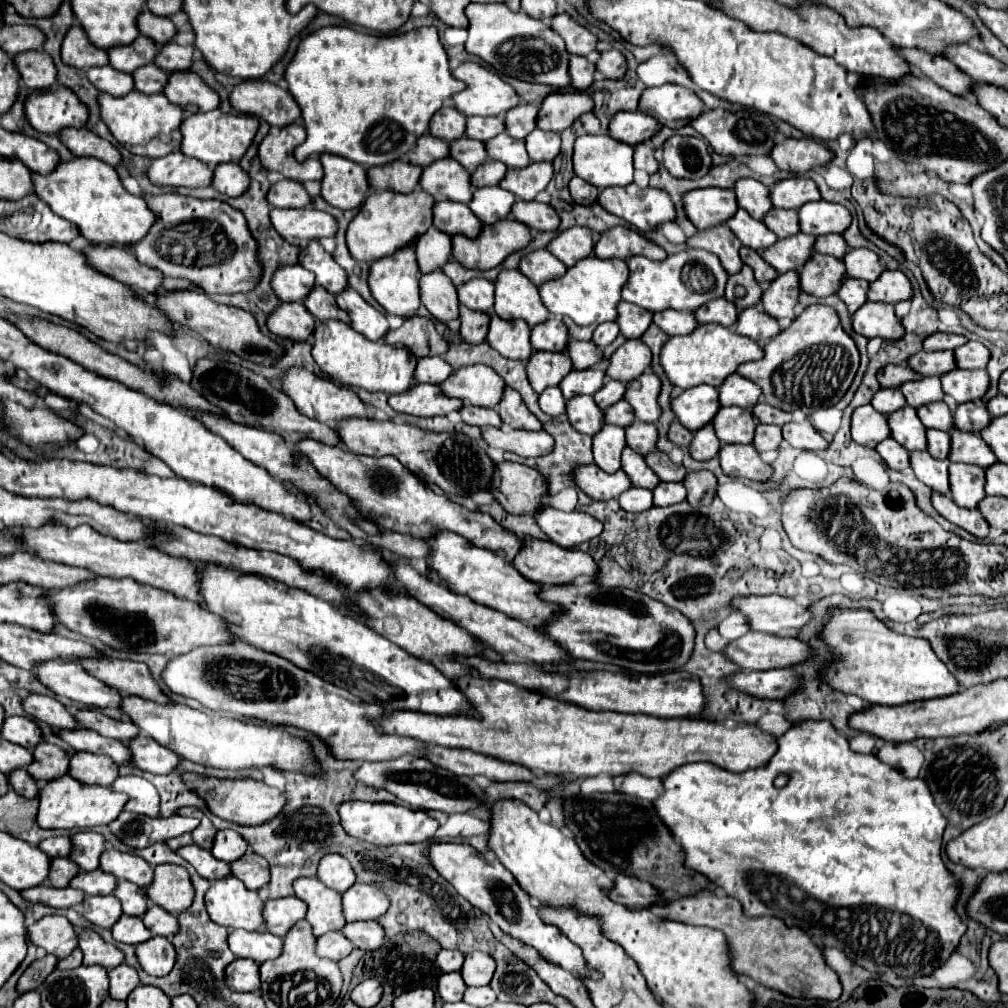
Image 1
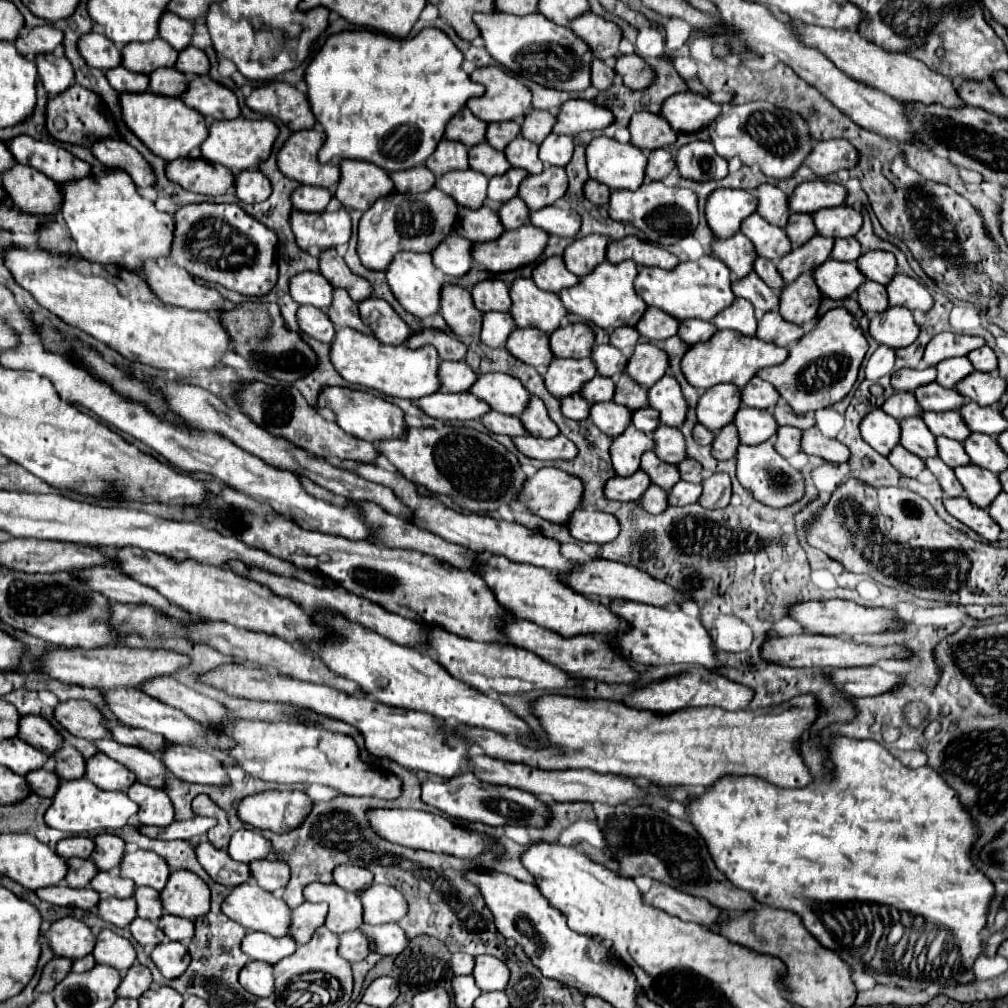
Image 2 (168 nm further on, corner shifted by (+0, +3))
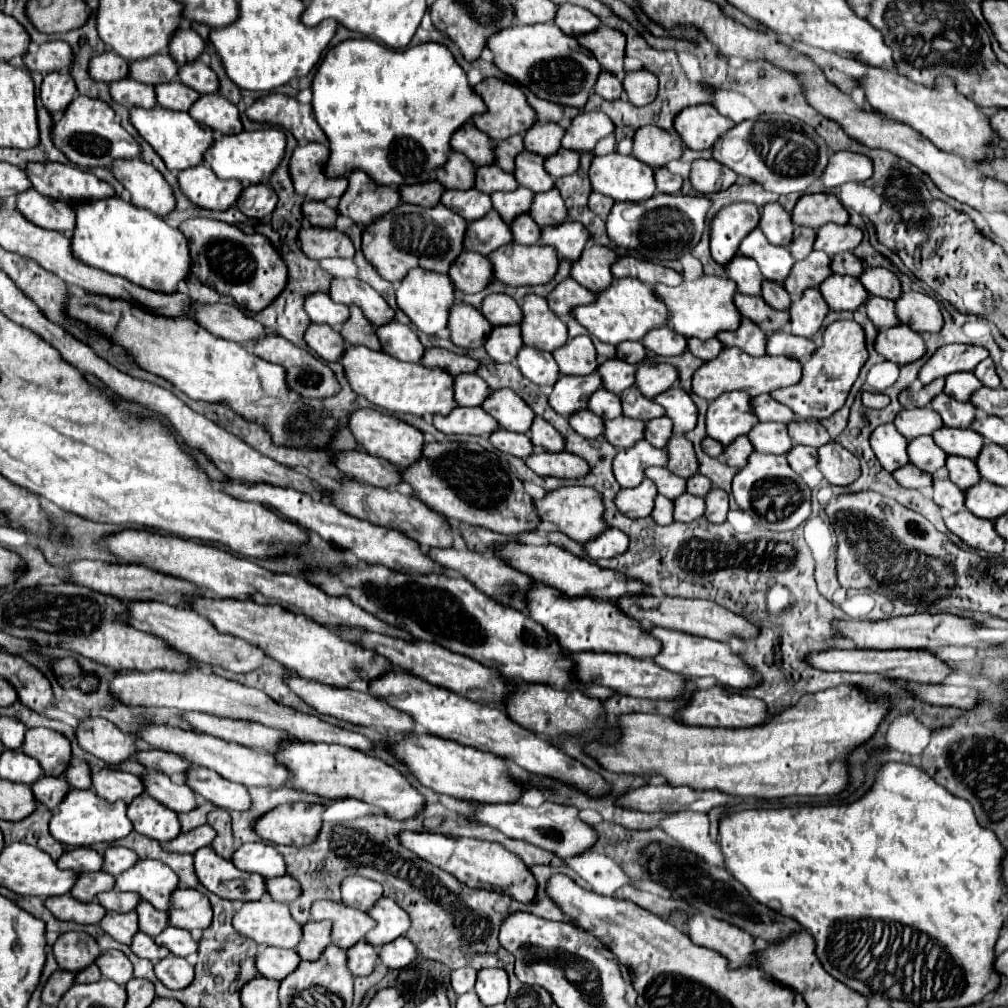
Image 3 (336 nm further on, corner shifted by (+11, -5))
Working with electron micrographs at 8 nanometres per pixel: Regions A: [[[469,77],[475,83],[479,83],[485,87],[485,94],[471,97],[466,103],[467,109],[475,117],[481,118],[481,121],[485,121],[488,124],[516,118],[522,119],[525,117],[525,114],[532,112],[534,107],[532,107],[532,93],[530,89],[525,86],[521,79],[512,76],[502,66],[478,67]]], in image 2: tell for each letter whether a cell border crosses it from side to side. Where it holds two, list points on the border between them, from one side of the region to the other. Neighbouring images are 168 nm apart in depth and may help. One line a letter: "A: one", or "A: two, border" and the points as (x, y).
A: one

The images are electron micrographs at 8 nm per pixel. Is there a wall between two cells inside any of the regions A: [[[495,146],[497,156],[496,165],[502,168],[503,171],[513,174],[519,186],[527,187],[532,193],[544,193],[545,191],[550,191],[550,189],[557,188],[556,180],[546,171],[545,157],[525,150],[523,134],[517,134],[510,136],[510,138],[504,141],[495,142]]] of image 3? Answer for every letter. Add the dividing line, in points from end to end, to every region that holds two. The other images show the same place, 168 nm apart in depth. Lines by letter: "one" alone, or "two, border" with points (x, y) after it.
A: two, border (525, 150), (522, 150), (516, 156), (513, 173)

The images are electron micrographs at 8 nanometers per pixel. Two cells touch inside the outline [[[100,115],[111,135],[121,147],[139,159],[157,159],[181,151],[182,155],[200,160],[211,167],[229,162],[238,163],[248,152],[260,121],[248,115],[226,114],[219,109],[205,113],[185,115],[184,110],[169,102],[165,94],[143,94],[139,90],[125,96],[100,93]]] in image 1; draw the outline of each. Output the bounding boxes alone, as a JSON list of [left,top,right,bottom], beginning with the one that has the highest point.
[[98,90,184,159],[180,109,259,167]]

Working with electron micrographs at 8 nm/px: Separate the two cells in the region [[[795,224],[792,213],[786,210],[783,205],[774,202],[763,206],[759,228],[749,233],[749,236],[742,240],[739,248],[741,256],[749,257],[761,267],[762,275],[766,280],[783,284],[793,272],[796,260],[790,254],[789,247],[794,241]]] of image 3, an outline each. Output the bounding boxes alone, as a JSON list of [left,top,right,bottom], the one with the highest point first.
[[759,202,794,248],[739,228,796,284]]

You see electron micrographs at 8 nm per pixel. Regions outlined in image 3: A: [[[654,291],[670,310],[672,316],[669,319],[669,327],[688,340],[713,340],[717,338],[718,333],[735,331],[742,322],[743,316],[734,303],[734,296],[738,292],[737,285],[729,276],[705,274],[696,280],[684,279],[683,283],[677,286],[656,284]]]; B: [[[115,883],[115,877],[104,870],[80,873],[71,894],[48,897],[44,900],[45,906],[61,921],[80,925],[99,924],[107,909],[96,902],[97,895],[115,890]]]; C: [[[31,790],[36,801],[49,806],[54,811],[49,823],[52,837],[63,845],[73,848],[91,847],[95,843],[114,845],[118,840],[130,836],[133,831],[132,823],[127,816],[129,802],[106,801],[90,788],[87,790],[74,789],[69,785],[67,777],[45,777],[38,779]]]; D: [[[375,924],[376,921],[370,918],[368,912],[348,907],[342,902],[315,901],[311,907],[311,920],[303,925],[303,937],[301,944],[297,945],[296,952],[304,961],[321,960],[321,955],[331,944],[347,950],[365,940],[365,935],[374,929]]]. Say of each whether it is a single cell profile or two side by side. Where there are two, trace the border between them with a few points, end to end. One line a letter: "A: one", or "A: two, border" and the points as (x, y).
A: one
B: two, border (70, 895), (73, 895), (82, 902), (95, 901)
C: two, border (73, 788), (62, 798), (55, 811)
D: two, border (311, 920), (328, 919), (330, 921), (330, 938), (332, 943)

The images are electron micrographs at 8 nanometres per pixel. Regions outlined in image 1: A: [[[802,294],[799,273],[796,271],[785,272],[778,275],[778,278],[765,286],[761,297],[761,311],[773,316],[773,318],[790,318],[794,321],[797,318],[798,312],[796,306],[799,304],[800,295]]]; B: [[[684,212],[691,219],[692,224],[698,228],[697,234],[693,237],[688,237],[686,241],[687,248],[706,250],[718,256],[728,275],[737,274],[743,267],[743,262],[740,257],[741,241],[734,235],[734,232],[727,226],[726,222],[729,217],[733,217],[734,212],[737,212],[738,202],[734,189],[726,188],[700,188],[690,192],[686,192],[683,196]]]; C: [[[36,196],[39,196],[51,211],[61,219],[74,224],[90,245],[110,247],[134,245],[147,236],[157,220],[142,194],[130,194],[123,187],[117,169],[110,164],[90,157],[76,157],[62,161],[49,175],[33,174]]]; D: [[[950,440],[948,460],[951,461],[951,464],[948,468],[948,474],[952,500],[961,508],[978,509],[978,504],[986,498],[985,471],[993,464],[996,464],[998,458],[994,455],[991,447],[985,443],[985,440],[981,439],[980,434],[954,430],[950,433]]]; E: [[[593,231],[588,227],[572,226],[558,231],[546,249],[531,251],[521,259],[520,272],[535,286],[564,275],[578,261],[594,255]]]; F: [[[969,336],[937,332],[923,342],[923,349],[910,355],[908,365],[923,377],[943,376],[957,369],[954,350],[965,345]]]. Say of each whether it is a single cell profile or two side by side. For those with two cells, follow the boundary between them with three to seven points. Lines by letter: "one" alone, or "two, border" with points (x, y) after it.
A: one
B: two, border (725, 223), (711, 226), (698, 230)
C: one
D: two, border (951, 463), (973, 463), (985, 469)
E: two, border (545, 249), (548, 249), (567, 269)
F: two, border (922, 349), (927, 351), (953, 351)

